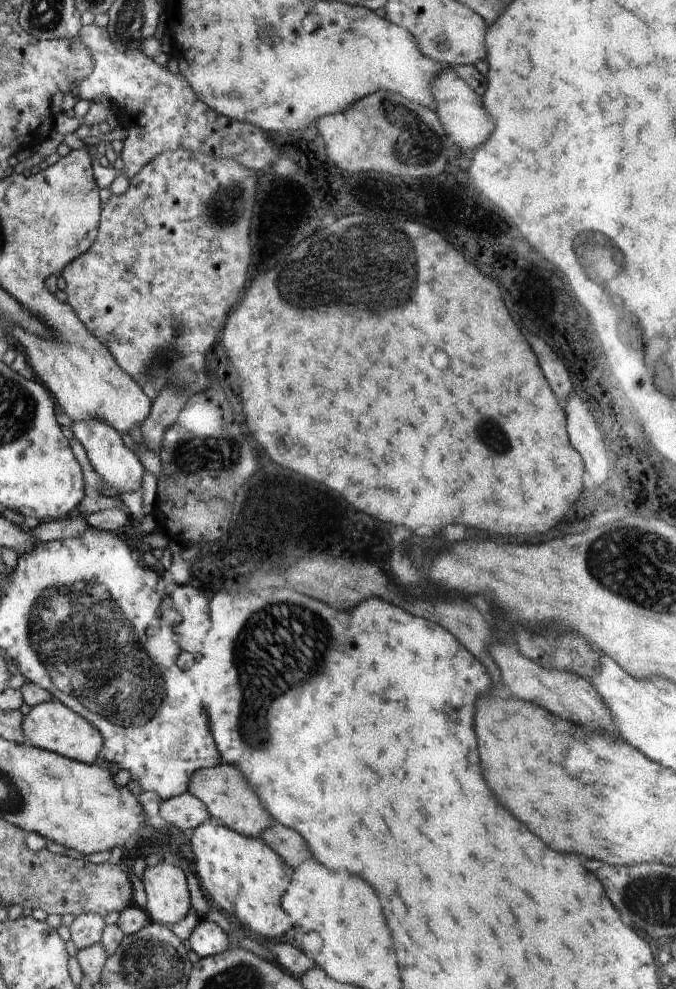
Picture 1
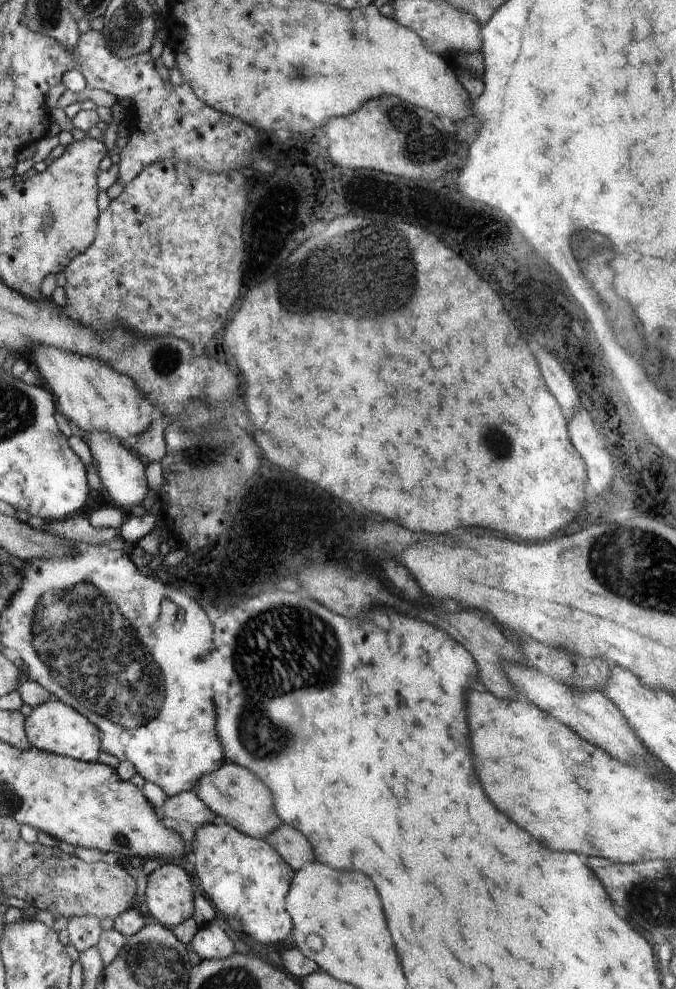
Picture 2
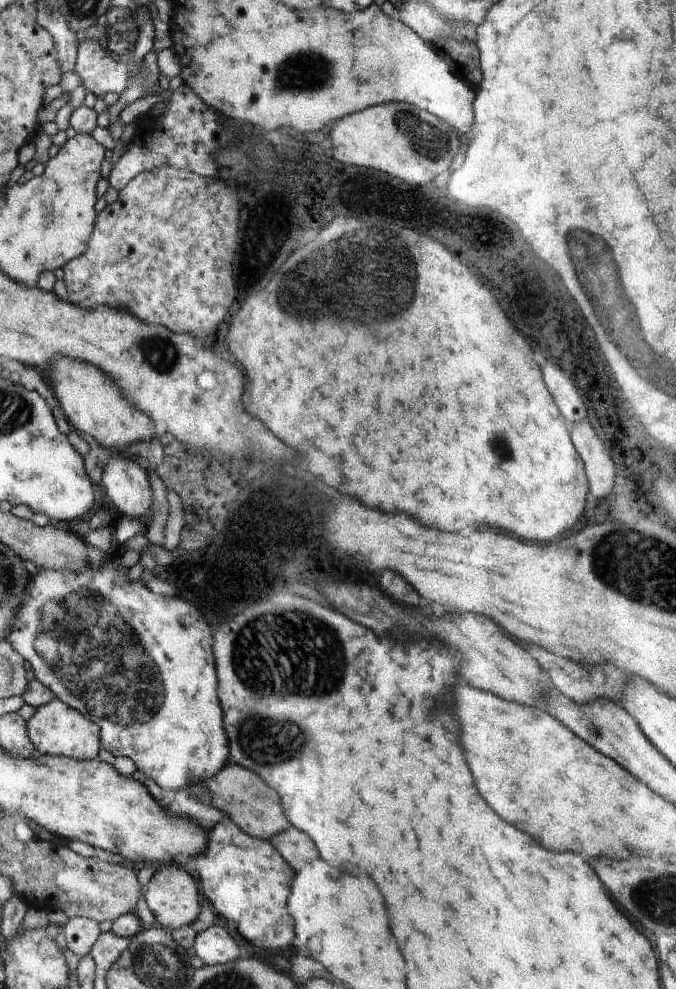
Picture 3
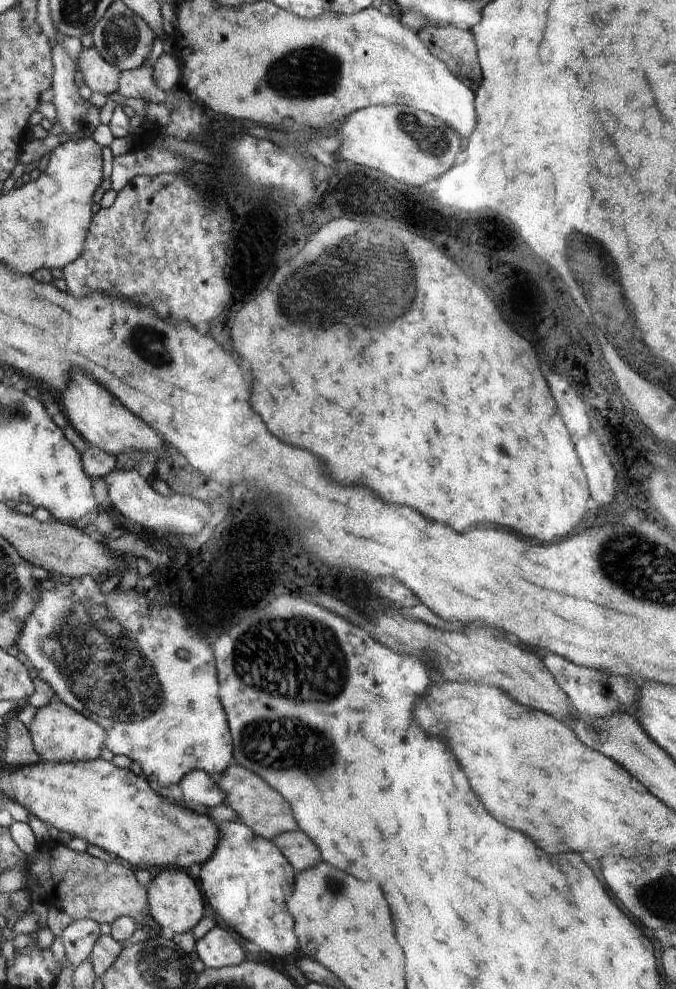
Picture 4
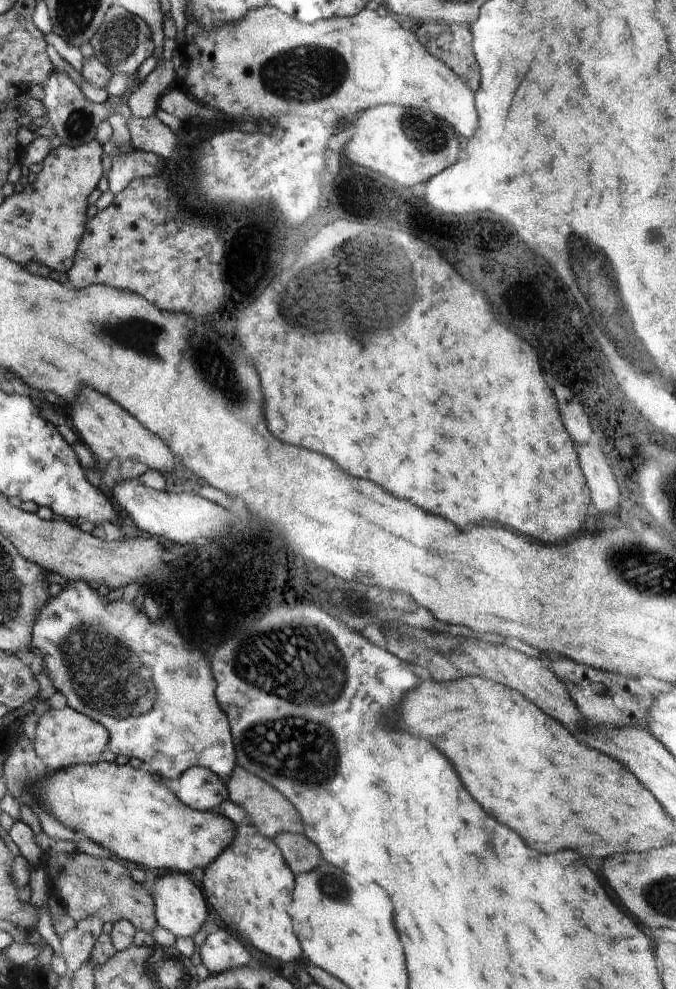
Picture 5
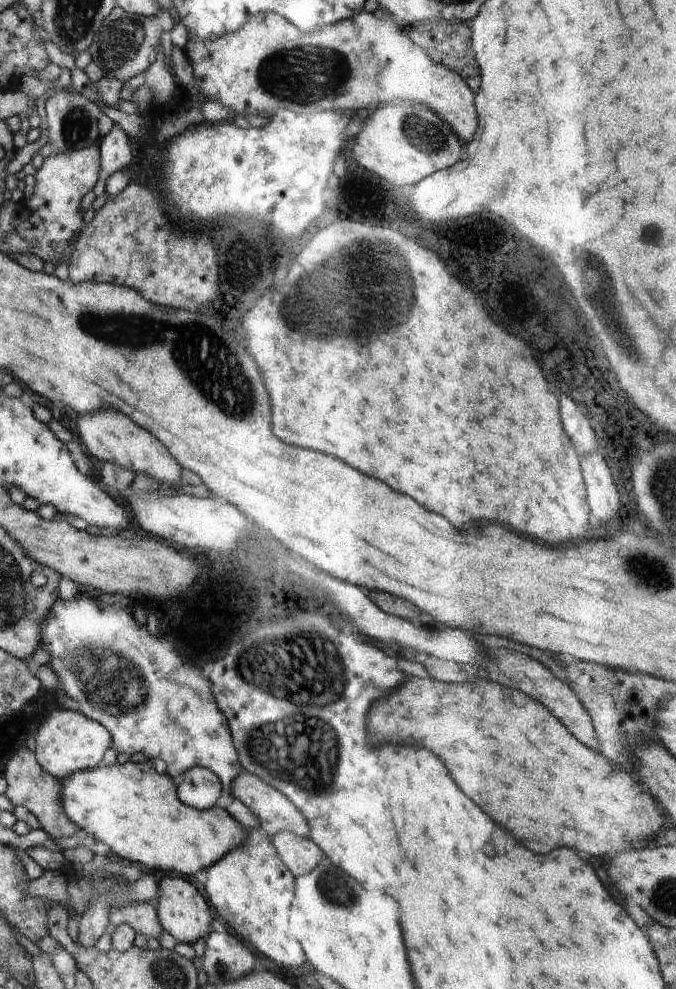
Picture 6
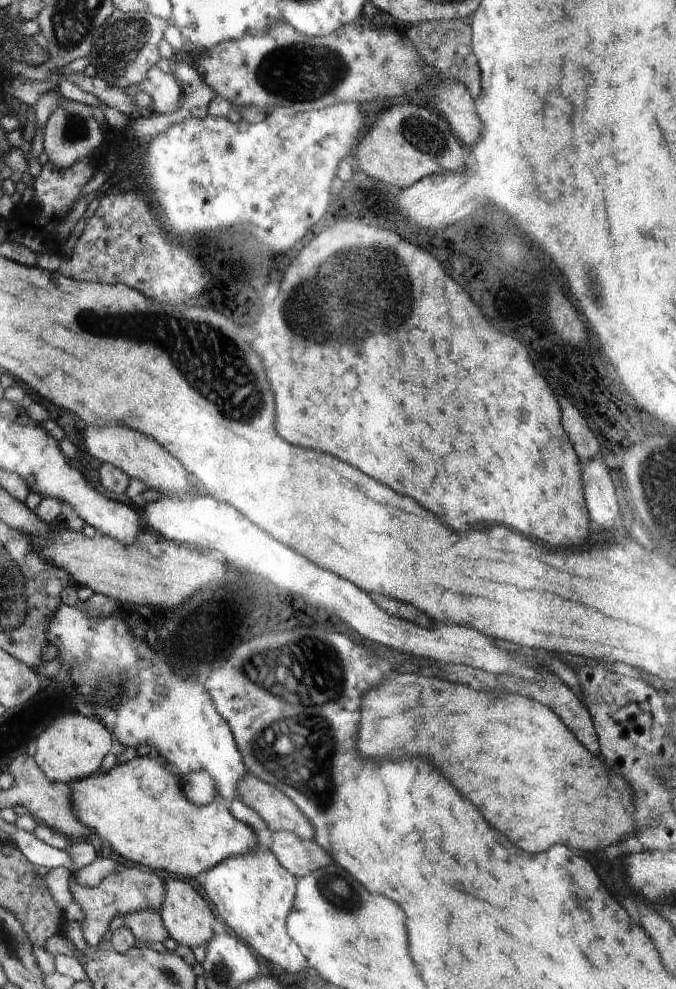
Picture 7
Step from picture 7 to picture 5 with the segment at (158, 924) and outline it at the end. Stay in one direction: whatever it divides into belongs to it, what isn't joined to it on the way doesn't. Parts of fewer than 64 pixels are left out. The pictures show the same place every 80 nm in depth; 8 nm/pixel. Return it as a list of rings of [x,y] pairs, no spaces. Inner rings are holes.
[[[77,851],[75,853],[64,853],[62,854],[62,856],[59,856],[58,854],[53,855],[48,853],[43,856],[42,865],[45,867],[49,883],[51,883],[50,894],[58,897],[58,899],[62,902],[62,904],[66,908],[66,914],[69,915],[76,923],[85,920],[86,918],[89,917],[95,917],[101,919],[102,923],[110,922],[113,924],[122,920],[128,920],[132,924],[132,926],[134,926],[135,930],[140,930],[151,934],[157,927],[158,924],[156,918],[156,908],[154,907],[151,888],[148,888],[148,890],[146,890],[143,884],[136,884],[136,882],[134,882],[132,878],[130,878],[130,872],[128,872],[128,868],[126,868],[124,864],[120,864],[120,861],[114,862],[114,860],[110,860],[110,858],[108,859],[95,858],[89,856],[88,854],[84,854],[80,851]]]

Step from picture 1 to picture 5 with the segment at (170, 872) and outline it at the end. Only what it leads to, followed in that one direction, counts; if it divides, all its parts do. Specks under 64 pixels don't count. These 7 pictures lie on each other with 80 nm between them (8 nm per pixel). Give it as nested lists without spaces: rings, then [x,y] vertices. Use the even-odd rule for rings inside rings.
[[[185,873],[164,874],[151,888],[157,924],[171,932],[176,938],[191,938],[197,934],[208,917],[208,905],[203,892]]]

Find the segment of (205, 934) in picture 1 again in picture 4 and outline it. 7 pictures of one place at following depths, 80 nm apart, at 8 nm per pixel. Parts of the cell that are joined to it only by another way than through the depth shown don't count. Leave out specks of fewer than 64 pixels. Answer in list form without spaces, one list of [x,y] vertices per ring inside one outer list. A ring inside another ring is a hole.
[[[217,925],[196,942],[195,952],[206,968],[223,968],[244,962],[240,944]]]

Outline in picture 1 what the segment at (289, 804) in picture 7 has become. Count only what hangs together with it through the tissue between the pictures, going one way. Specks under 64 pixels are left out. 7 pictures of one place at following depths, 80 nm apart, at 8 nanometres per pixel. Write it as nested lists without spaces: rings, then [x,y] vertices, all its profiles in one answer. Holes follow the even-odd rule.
[[[222,762],[219,765],[193,772],[187,792],[199,798],[206,805],[212,820],[242,836],[260,837],[261,832],[273,822],[270,813],[263,807],[253,787],[233,764]]]

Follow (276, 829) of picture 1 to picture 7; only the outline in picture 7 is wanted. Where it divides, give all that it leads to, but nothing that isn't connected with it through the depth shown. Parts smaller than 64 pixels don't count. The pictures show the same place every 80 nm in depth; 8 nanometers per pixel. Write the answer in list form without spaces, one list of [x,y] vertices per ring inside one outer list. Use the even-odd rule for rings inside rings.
[[[274,831],[270,850],[278,863],[298,880],[310,874],[312,870],[332,864],[332,858],[312,839],[299,838],[289,831]]]

